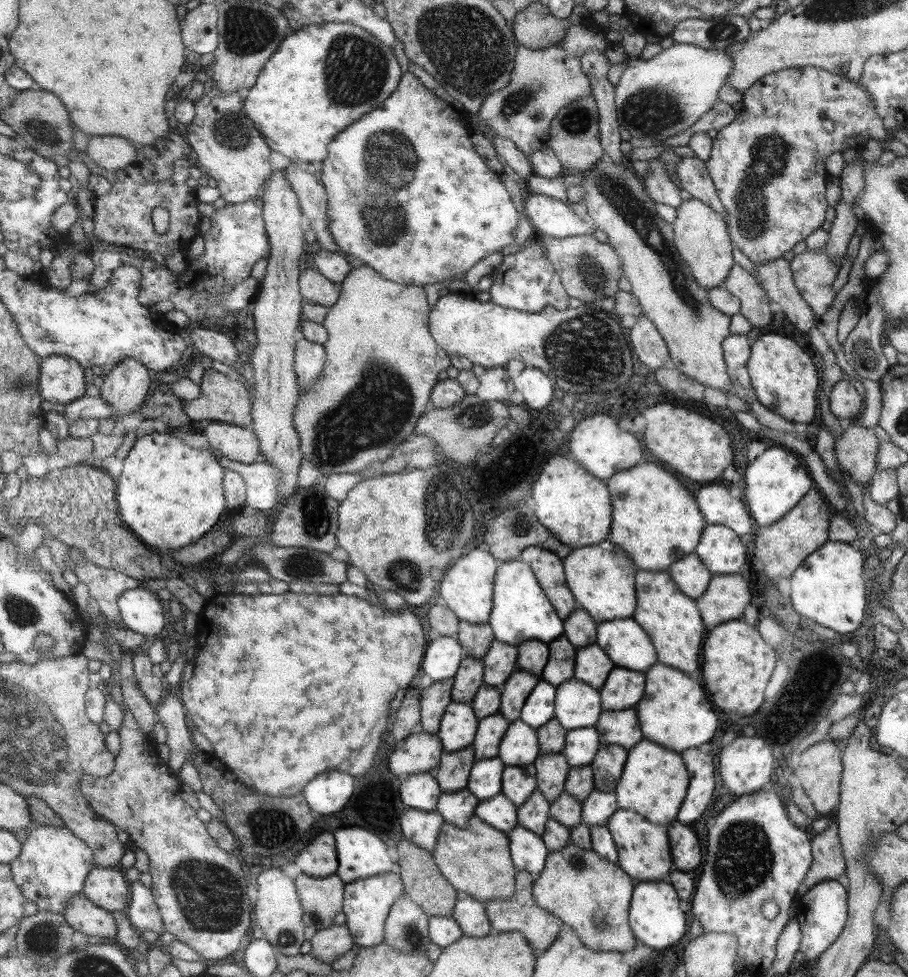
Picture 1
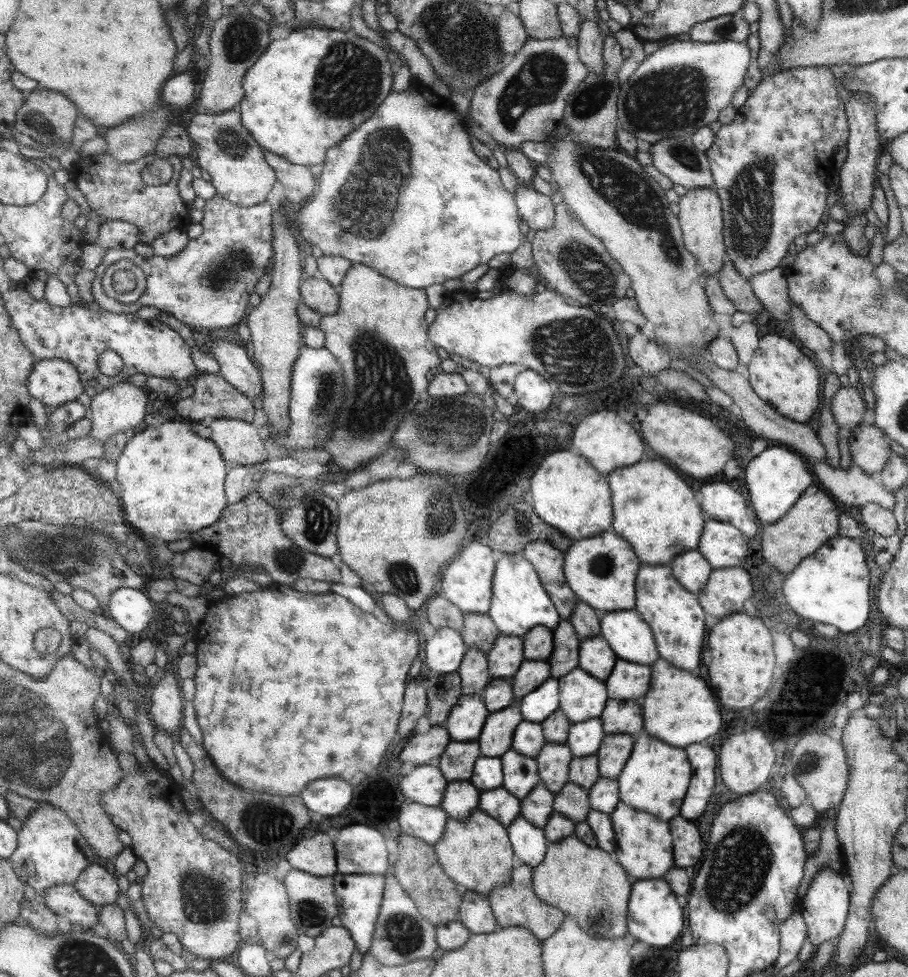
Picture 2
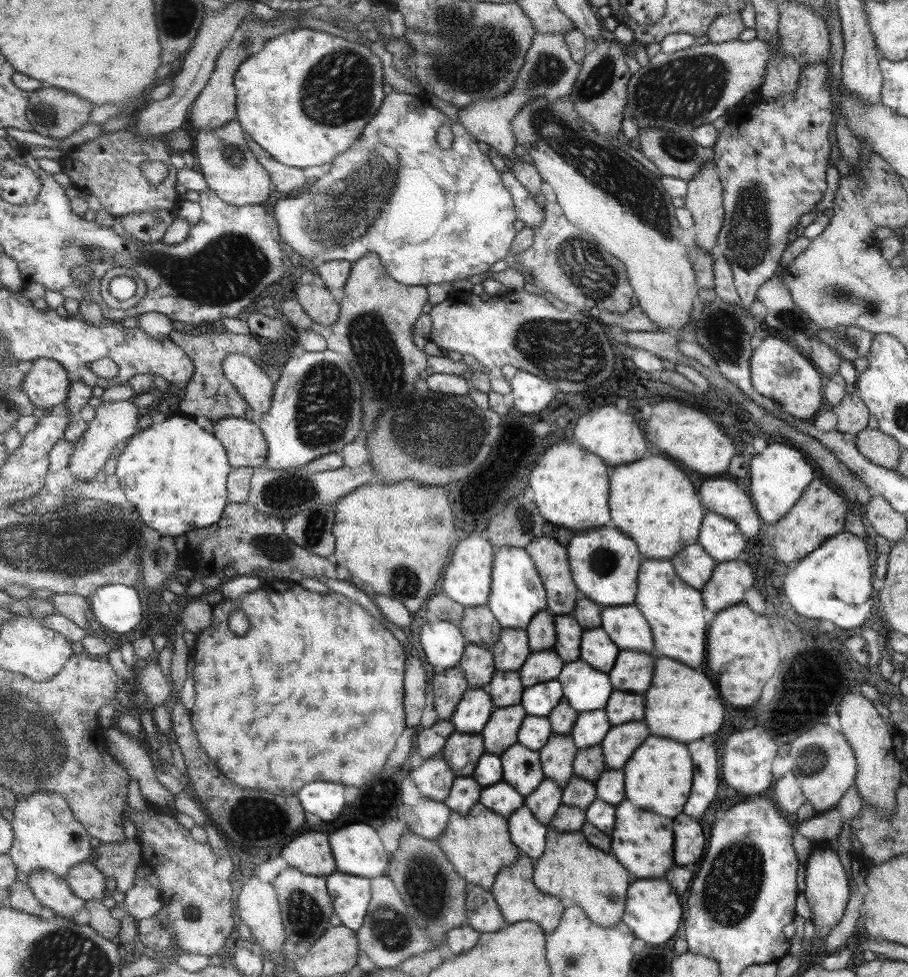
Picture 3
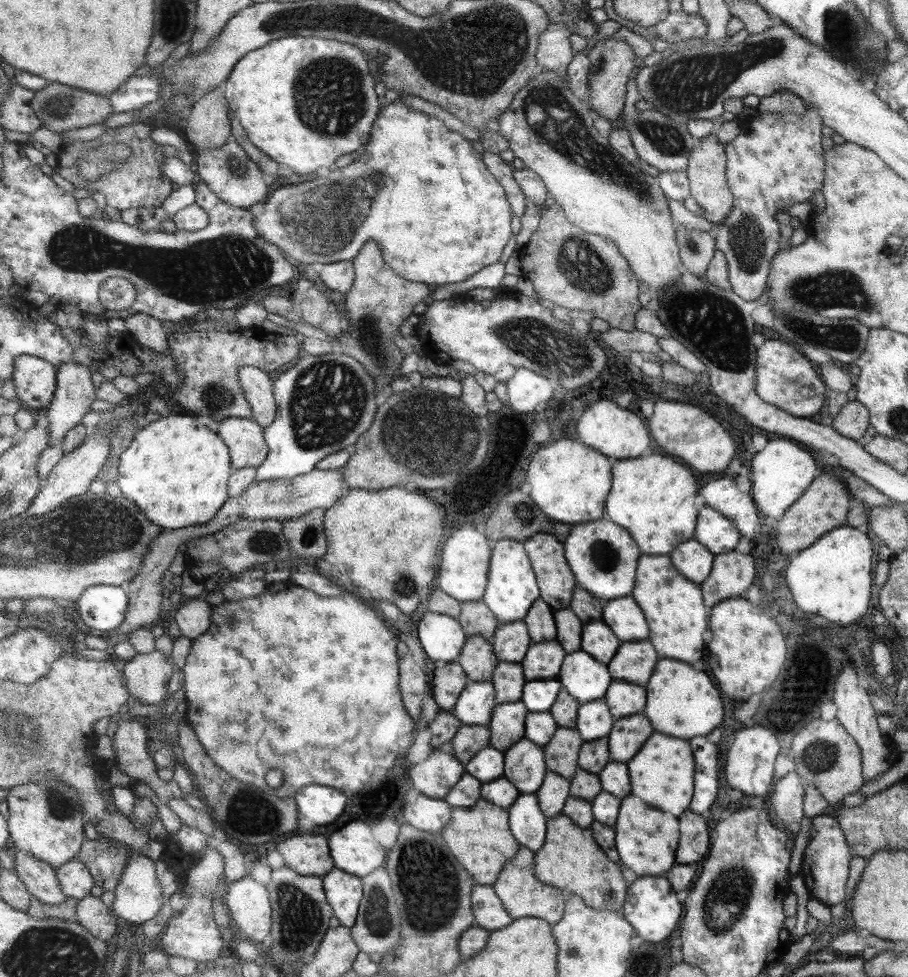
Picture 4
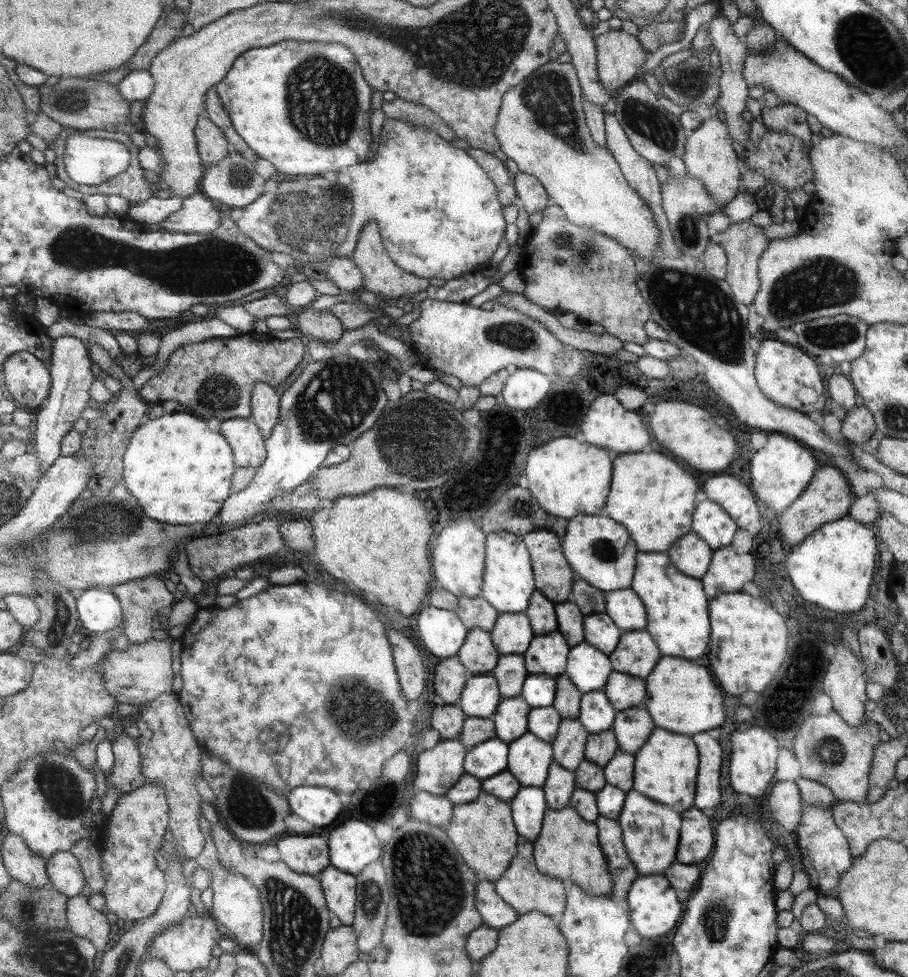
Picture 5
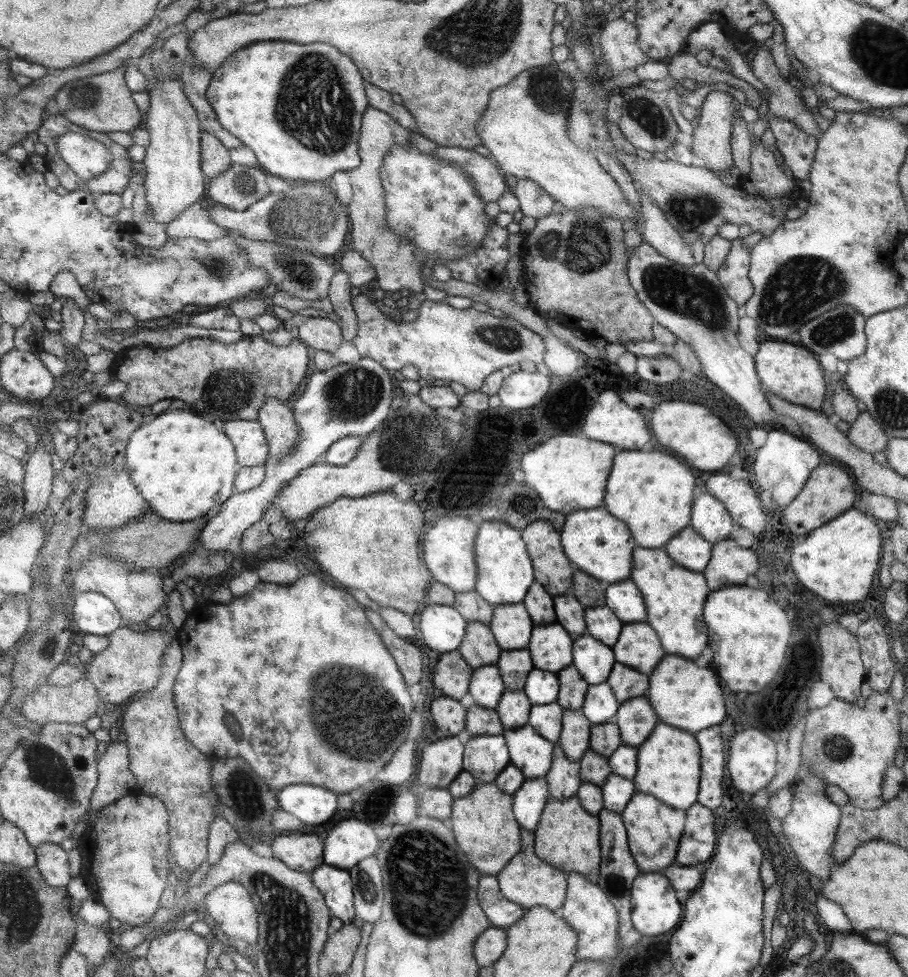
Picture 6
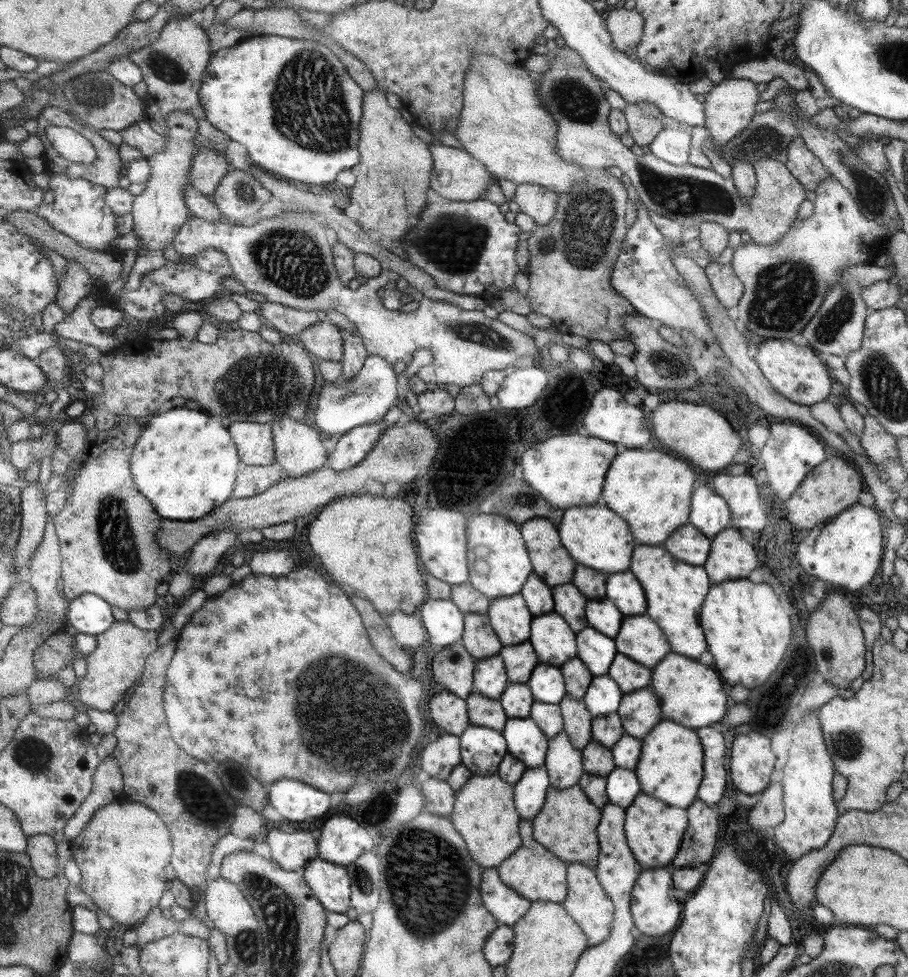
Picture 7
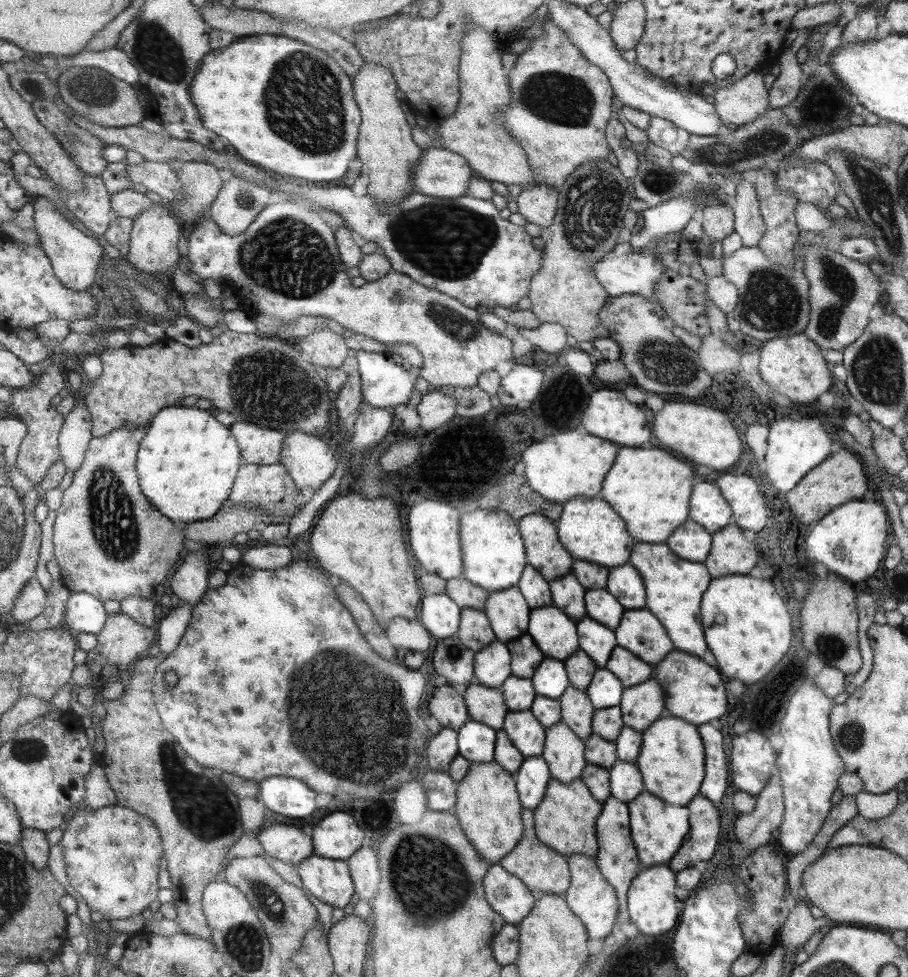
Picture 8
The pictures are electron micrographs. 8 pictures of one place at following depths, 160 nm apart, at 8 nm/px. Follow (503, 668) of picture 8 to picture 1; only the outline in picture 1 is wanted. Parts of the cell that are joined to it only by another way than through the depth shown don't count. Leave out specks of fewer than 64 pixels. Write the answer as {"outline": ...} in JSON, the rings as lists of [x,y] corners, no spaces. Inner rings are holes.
{"outline":[[[453,701],[448,706],[448,711],[444,714],[441,730],[439,731],[440,739],[444,742],[445,752],[457,752],[473,746],[478,730],[480,727],[480,718],[476,715],[476,710],[472,703],[465,701]]]}

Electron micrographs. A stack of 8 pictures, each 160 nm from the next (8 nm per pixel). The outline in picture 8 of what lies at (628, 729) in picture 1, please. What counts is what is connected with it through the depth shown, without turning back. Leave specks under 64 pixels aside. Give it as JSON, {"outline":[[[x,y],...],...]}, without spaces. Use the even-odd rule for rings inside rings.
{"outline":[[[619,646],[613,648],[604,668],[615,674],[625,687],[644,683],[653,677],[653,666]]]}

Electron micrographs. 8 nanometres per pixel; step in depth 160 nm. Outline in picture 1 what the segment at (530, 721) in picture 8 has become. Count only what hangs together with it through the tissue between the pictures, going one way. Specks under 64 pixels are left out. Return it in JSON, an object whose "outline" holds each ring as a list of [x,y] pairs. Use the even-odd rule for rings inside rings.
{"outline":[[[534,763],[506,765],[503,780],[505,793],[520,808],[538,790],[538,770]]]}

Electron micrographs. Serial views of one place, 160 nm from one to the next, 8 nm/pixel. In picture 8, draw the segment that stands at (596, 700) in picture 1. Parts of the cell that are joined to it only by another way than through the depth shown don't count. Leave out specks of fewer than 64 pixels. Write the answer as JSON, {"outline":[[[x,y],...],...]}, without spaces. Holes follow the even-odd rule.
{"outline":[[[587,614],[576,623],[579,650],[586,652],[603,669],[613,648],[617,646],[613,629],[593,620]]]}

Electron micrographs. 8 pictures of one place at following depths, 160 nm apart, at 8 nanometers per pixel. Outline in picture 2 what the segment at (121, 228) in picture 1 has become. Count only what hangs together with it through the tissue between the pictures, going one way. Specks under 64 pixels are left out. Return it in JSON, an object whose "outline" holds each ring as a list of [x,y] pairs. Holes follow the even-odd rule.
{"outline":[[[107,152],[104,154],[95,154],[91,157],[82,157],[73,170],[69,171],[71,179],[77,184],[84,196],[90,201],[89,207],[103,218],[101,224],[107,221],[122,220],[136,224],[142,230],[142,243],[149,245],[162,234],[173,229],[185,229],[191,223],[189,220],[190,204],[183,202],[179,196],[179,180],[181,180],[182,158],[179,156],[169,156],[167,162],[171,164],[174,170],[173,177],[168,183],[162,185],[145,184],[144,172],[148,167],[150,158],[141,158],[135,162],[121,162]]]}

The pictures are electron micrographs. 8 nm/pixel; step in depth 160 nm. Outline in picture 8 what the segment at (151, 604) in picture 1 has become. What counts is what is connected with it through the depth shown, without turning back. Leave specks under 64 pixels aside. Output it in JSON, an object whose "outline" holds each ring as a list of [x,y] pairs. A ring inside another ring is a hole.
{"outline":[[[72,592],[67,603],[66,625],[75,633],[98,635],[109,618],[104,601],[88,592]]]}

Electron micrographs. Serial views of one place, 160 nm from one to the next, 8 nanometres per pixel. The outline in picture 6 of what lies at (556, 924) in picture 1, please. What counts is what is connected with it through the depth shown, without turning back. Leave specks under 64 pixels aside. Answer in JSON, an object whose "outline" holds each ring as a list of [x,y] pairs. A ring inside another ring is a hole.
{"outline":[[[522,831],[522,849],[516,857],[501,871],[497,878],[504,895],[527,910],[542,906],[558,913],[567,897],[565,896],[565,874],[561,869],[546,863],[536,851],[536,831]]]}

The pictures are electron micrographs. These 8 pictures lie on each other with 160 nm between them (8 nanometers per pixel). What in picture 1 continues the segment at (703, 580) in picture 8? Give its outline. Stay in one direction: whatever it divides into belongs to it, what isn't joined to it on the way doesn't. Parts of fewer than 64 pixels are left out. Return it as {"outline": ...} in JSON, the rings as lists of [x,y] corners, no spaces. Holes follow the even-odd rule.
{"outline":[[[641,570],[636,576],[636,610],[631,617],[648,634],[653,648],[656,649],[657,662],[673,664],[681,672],[697,670],[697,654],[703,642],[703,624],[699,618],[696,599],[685,596],[668,577],[667,571],[647,572]]]}

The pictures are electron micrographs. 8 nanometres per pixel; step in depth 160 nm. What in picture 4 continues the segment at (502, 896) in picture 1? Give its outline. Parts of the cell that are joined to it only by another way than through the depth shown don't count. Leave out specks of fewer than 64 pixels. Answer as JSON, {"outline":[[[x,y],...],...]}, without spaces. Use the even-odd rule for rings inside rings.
{"outline":[[[481,799],[474,807],[454,807],[452,821],[441,831],[455,856],[479,885],[495,885],[500,872],[520,851],[522,844],[510,827],[510,812],[493,801]]]}

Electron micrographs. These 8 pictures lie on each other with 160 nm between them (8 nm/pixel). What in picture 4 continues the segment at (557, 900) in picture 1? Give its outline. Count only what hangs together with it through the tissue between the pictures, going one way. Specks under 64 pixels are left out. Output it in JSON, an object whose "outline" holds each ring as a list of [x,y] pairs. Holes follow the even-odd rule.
{"outline":[[[563,814],[547,818],[547,834],[541,850],[536,852],[536,875],[541,882],[580,896],[596,909],[621,908],[628,892],[621,870],[597,846],[590,828],[581,828]]]}

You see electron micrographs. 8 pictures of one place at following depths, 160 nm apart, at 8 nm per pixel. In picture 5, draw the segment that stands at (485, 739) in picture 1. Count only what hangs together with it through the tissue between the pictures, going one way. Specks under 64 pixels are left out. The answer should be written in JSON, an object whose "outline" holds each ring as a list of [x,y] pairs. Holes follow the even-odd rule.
{"outline":[[[523,696],[504,697],[500,707],[492,719],[496,722],[498,737],[505,742],[512,743],[527,734],[529,715],[532,705]]]}

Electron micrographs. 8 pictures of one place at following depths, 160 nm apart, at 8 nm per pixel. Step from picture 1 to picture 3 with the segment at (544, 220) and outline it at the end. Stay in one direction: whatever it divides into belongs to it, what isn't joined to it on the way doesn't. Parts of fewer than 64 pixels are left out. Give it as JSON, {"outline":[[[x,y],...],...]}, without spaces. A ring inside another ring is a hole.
{"outline":[[[512,170],[501,173],[504,185],[512,192],[518,218],[531,229],[538,227],[543,216],[542,207],[535,202],[533,194],[529,192],[528,188],[525,188]]]}

